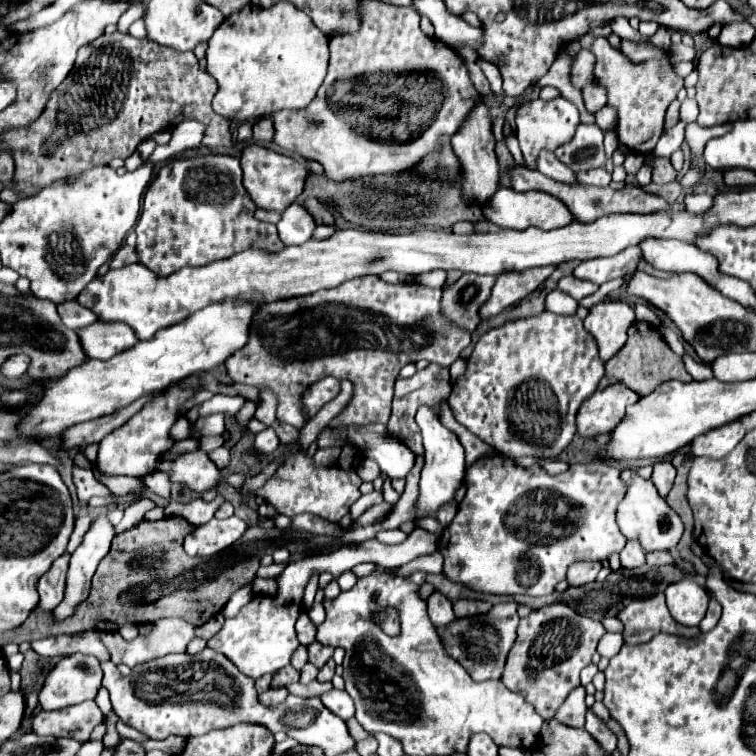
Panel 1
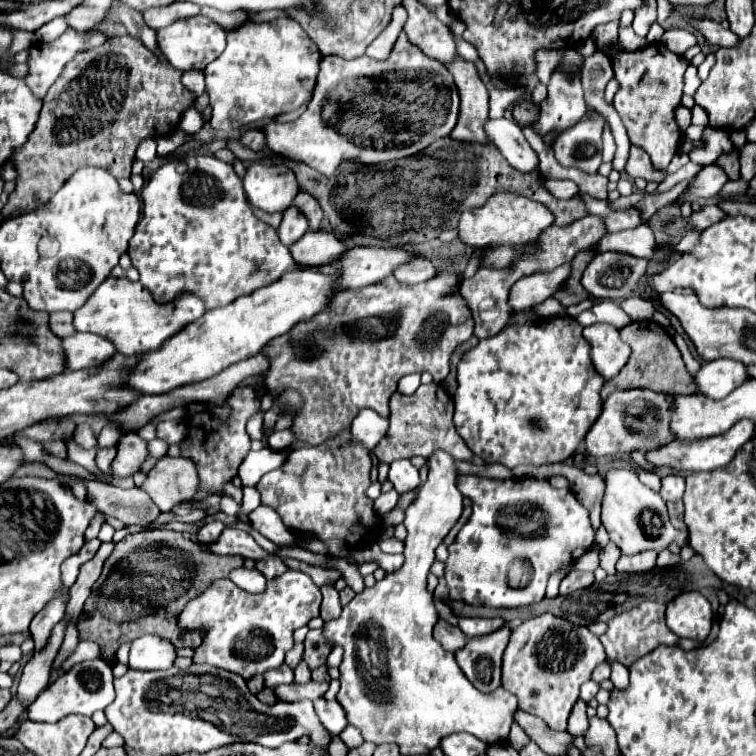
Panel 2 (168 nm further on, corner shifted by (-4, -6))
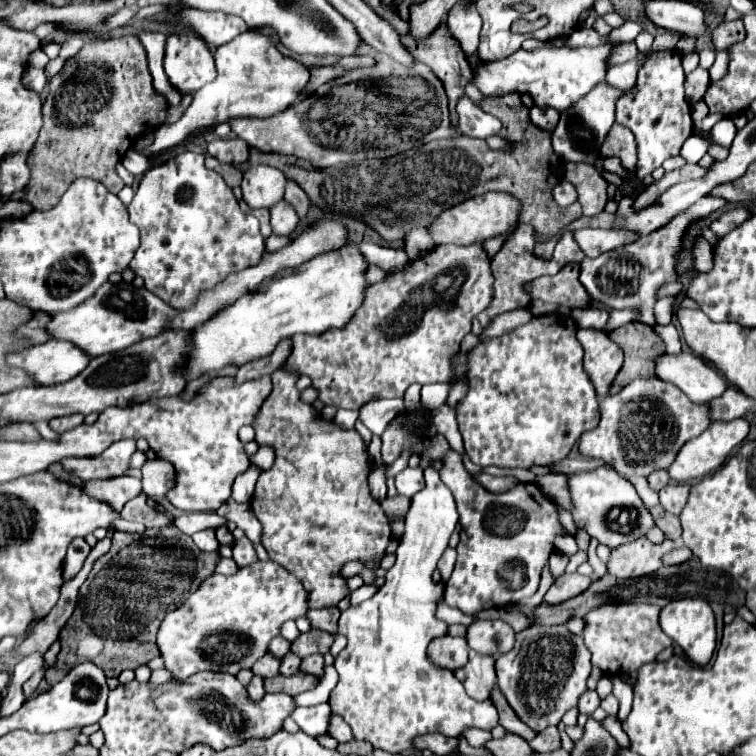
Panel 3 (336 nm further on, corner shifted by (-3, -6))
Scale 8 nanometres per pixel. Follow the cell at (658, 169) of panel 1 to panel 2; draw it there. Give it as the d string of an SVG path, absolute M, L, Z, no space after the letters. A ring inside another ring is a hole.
M631 144L631 154L627 160L627 170L625 170L631 178L645 178L647 182L661 182L665 178L665 172L657 172L651 166L649 156L639 150L639 146Z

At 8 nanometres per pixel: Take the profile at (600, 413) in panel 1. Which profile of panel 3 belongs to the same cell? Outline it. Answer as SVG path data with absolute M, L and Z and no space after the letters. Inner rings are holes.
M660 378L630 382L618 394L606 396L600 402L600 412L600 424L580 438L580 454L612 462L624 478L632 474L648 476L658 468L668 468L684 442L702 434L710 424L706 422L706 406L690 402L678 386Z

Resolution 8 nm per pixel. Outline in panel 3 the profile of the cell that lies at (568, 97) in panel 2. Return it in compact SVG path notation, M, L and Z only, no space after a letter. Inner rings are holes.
M612 44L598 48L538 48L532 52L518 50L502 62L482 62L474 74L474 84L484 96L506 95L512 92L528 92L534 104L540 108L554 108L558 112L568 110L580 98L584 98L596 84L604 80L608 70L606 58Z

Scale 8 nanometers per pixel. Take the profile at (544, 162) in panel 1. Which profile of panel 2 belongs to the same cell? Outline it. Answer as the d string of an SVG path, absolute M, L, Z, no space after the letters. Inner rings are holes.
M499 118L499 120L487 120L485 122L485 134L491 144L499 148L499 152L507 158L507 162L521 170L531 172L537 168L539 158L523 138L521 128L511 118Z

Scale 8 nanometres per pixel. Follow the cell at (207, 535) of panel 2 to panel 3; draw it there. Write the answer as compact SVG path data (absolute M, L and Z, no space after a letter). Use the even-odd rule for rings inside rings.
M206 528L206 530L200 530L192 536L192 540L196 542L196 546L204 552L214 552L220 548L218 540L216 540L216 530L214 528Z

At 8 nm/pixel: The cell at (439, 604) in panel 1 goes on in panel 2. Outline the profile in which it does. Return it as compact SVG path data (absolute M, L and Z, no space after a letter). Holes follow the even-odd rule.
M439 620L439 622L437 622L433 634L435 634L435 640L437 640L439 644L443 644L443 648L445 648L447 652L453 652L453 654L455 654L457 650L461 650L461 648L465 646L465 642L467 642L465 634L463 634L459 628L449 626L445 620Z

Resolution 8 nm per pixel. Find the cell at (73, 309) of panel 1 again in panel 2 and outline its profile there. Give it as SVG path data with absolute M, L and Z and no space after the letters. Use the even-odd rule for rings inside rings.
M55 312L55 314L49 314L49 328L51 328L51 332L57 338L65 338L65 336L75 334L73 314L71 312Z

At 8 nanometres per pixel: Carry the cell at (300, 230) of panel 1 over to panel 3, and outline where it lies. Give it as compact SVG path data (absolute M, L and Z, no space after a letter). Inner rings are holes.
M278 202L270 208L270 224L272 224L272 230L274 234L278 236L290 236L296 226L298 226L298 214L294 212L294 208L288 204L288 202Z

